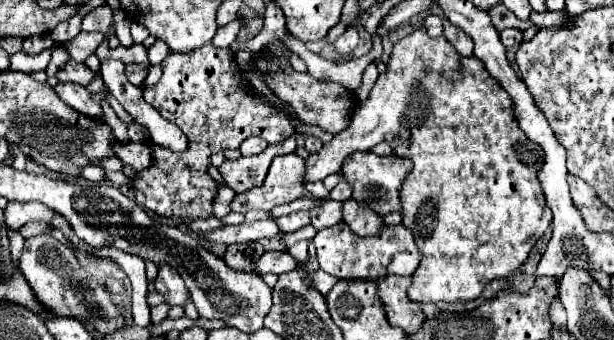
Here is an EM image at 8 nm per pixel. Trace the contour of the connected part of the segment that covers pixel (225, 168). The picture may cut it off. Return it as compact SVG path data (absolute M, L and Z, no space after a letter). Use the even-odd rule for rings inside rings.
M290 136L288 140L284 140L280 144L270 144L262 154L256 154L250 158L242 156L238 160L226 160L220 166L220 174L226 180L226 184L234 192L240 194L240 192L256 188L264 182L272 158L276 158L280 154L290 154L294 150L296 150L296 136Z

